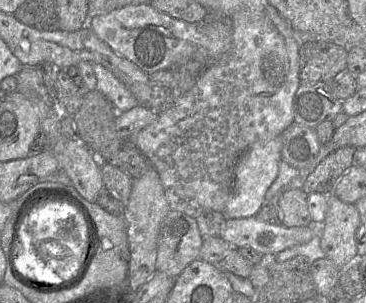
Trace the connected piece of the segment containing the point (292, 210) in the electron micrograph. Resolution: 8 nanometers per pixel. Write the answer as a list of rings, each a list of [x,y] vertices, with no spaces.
[[[290,189],[281,193],[278,207],[283,226],[288,228],[308,226],[312,221],[307,203],[307,193],[302,189]]]

